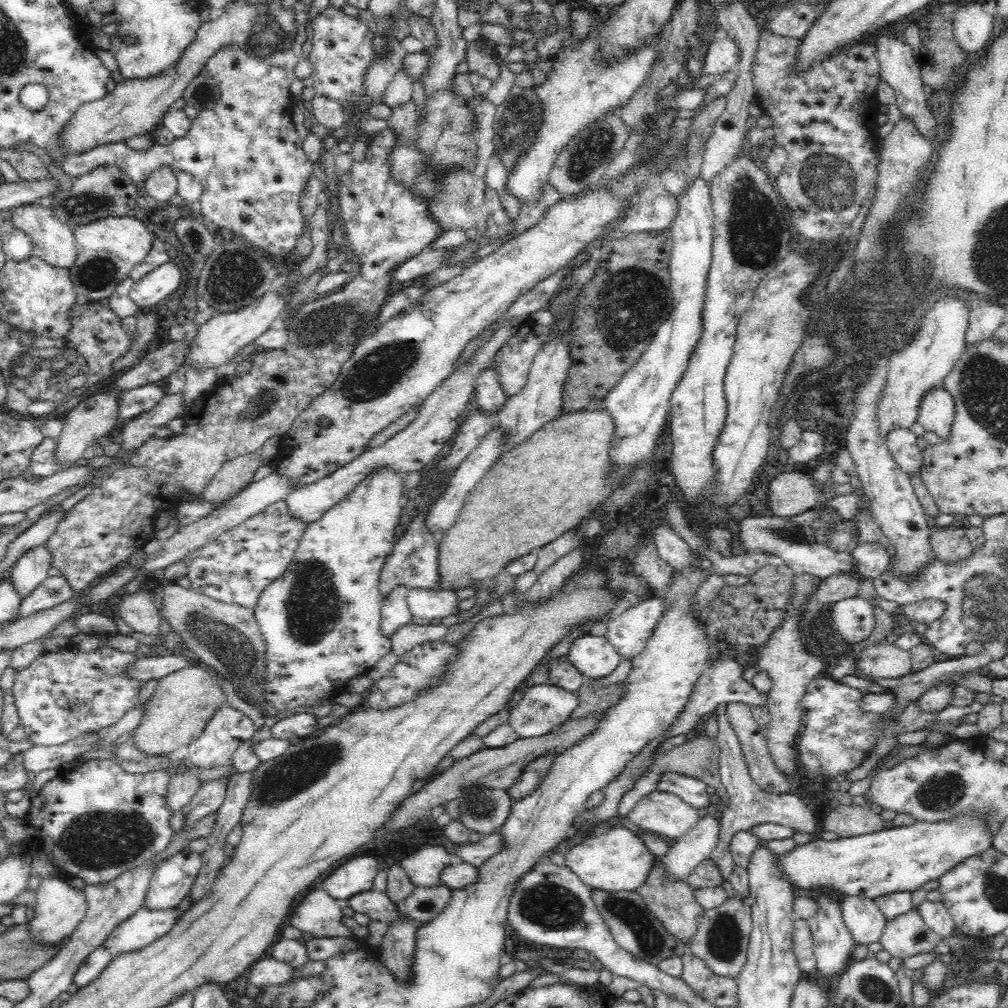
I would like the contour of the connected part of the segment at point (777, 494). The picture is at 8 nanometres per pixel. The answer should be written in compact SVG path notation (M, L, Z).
M786 468L770 482L766 492L766 506L776 516L792 517L810 510L814 504L828 500L830 496L852 494L855 489L850 483L834 483L822 493L807 473Z

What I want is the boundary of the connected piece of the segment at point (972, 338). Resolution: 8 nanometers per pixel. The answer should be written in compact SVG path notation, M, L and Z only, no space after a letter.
M988 300L974 303L970 309L969 327L966 334L966 345L991 338L1006 316L1006 306L993 304Z

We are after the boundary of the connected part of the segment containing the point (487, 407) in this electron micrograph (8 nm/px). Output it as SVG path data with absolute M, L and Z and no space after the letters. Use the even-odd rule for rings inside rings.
M490 362L488 368L480 370L475 378L475 396L482 411L498 413L505 405L507 394L500 384L497 364Z

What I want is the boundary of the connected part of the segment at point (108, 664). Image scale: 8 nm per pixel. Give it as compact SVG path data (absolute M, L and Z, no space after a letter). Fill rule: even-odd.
M71 641L66 648L36 656L30 666L24 666L15 675L12 694L18 708L20 722L27 739L36 746L58 746L79 736L114 726L134 705L139 702L143 680L127 676L125 668L132 666L141 651L121 651L109 644L101 644L91 651L80 651Z

